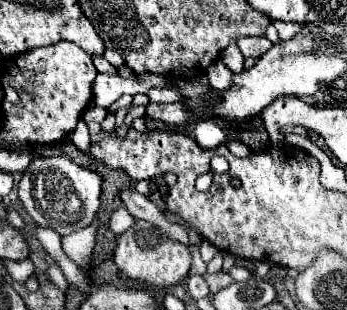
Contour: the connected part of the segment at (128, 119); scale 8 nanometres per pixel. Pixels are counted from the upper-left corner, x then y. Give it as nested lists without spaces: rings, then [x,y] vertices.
[[[131,106],[129,114],[125,116],[125,122],[117,128],[117,132],[123,132],[123,128],[131,126],[131,122],[133,122],[135,118],[143,118],[143,116],[145,116],[145,112],[147,112],[147,106]]]

